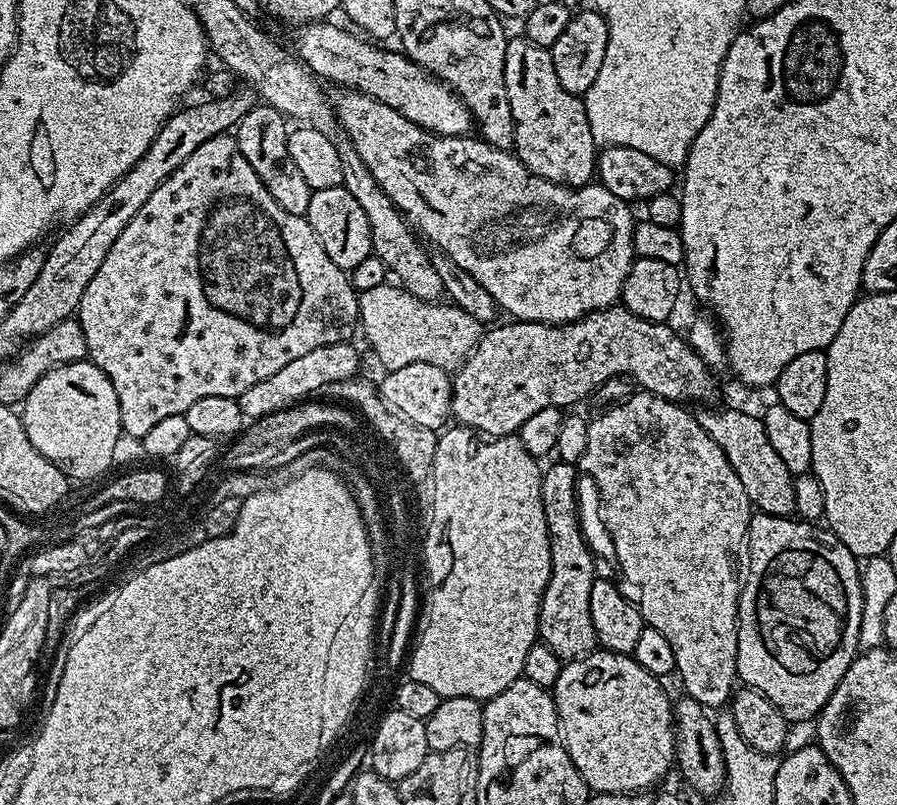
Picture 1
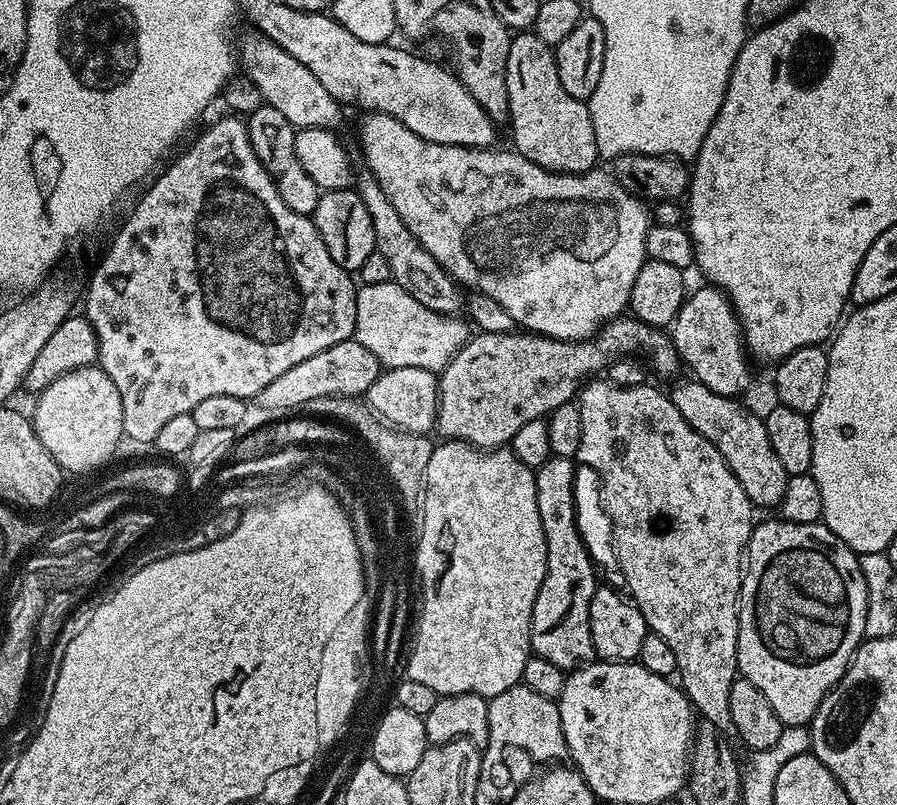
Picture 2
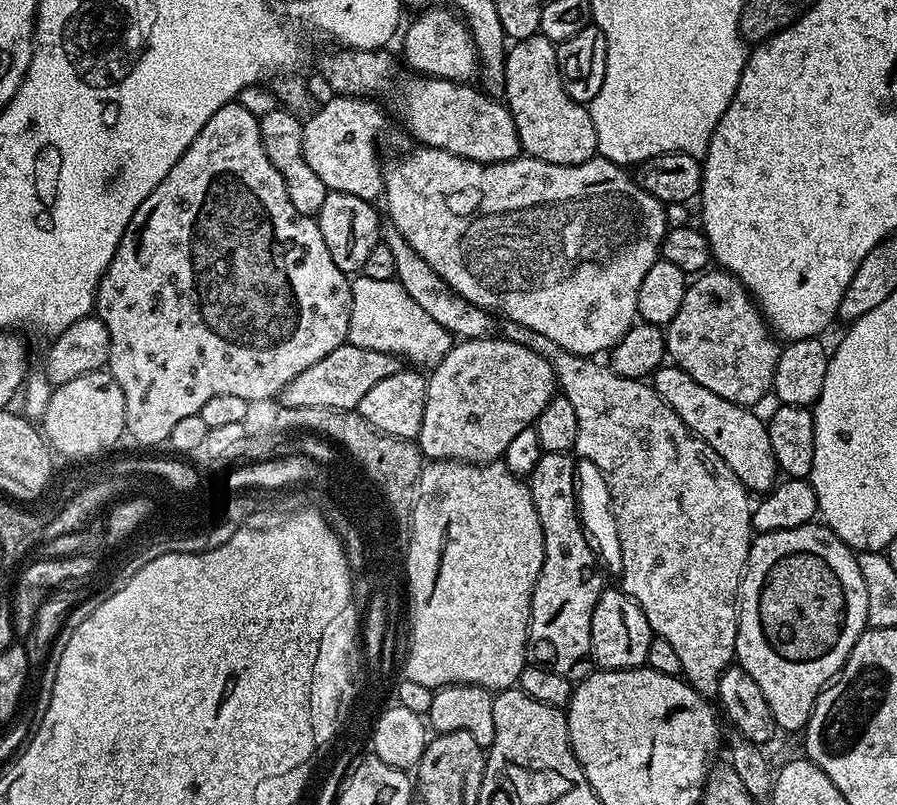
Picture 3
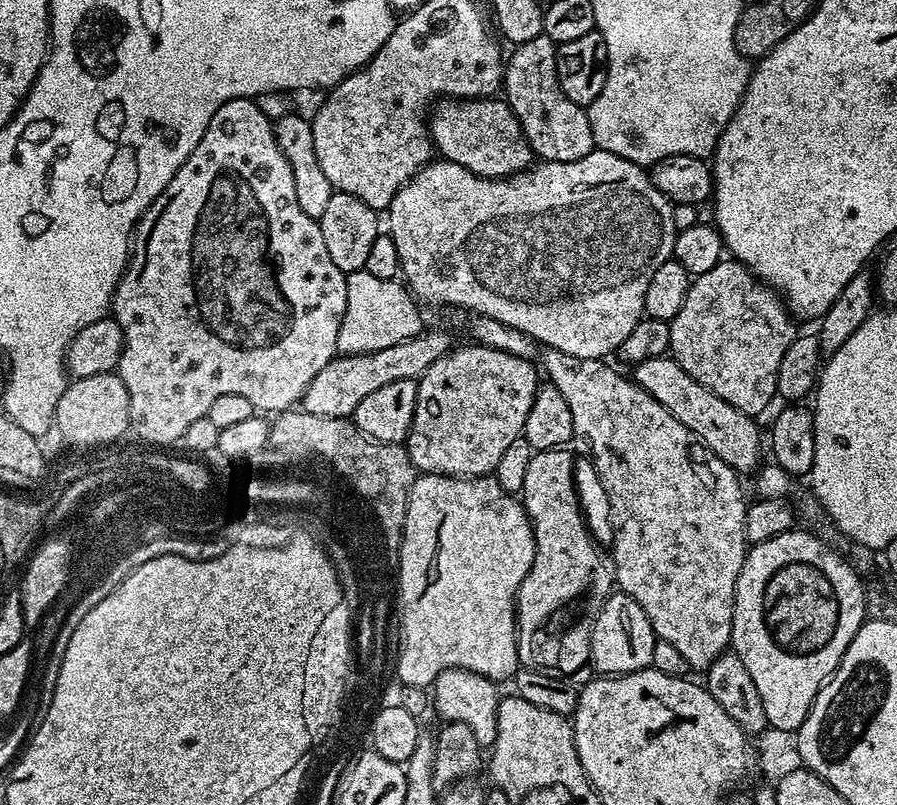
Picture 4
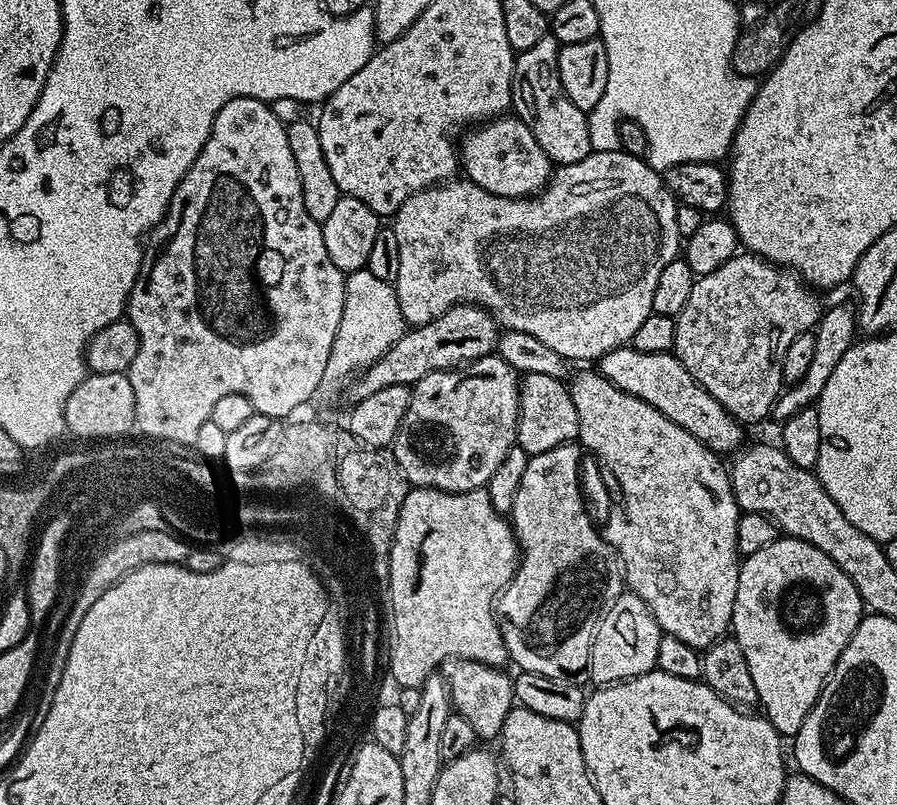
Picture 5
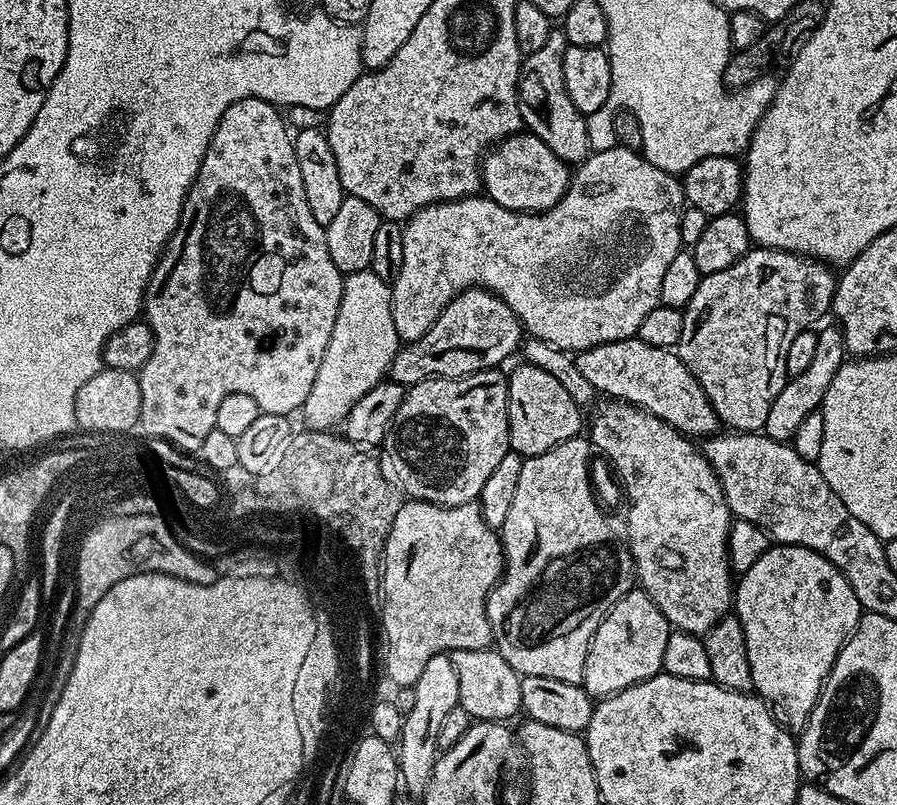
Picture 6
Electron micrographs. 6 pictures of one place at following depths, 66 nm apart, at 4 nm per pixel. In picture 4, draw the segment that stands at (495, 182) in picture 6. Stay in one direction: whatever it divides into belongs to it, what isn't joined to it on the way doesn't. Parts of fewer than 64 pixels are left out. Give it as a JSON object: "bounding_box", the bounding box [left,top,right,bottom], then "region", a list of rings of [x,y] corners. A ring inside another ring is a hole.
{"bounding_box":[428,98,534,180],"region":[[[444,98],[431,109],[428,131],[441,157],[487,180],[505,180],[531,168],[534,153],[514,110],[504,98]]]}

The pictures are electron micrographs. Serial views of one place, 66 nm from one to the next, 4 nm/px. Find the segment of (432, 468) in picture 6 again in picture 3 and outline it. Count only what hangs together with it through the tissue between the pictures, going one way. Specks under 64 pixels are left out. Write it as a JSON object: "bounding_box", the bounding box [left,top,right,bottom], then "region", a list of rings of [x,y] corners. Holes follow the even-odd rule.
{"bounding_box":[418,338,558,464],"region":[[[485,338],[483,340],[460,340],[453,343],[452,349],[447,352],[442,359],[431,369],[432,376],[427,377],[426,386],[426,410],[422,410],[422,430],[418,437],[421,456],[429,461],[433,460],[462,460],[465,464],[491,464],[499,461],[504,455],[506,446],[510,446],[510,441],[514,439],[514,434],[519,434],[521,430],[533,427],[537,418],[546,410],[546,406],[557,395],[558,385],[556,382],[556,371],[552,368],[552,363],[542,354],[534,354],[534,350],[528,348],[527,343],[516,340],[496,340],[497,338]]]}

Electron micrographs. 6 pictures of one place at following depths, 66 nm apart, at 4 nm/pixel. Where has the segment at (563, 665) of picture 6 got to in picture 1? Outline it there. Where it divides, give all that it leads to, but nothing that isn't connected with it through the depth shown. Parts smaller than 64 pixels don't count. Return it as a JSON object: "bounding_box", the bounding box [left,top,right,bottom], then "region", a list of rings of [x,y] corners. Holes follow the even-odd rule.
{"bounding_box":[539,462,597,661],"region":[[[555,462],[542,472],[542,510],[546,510],[546,530],[550,534],[552,573],[540,603],[539,639],[561,661],[577,660],[597,651],[594,622],[590,618],[590,586],[594,579],[594,555],[580,529],[579,506],[576,500],[578,468],[575,464]]]}

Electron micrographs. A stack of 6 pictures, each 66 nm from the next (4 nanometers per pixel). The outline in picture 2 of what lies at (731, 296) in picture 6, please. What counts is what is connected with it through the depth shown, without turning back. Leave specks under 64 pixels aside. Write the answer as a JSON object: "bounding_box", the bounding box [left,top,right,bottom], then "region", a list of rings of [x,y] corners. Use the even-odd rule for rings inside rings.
{"bounding_box":[670,286,752,397],"region":[[[703,286],[696,293],[689,295],[678,310],[675,320],[670,325],[672,345],[680,356],[683,367],[689,368],[691,375],[702,381],[710,390],[723,396],[739,397],[739,392],[744,392],[752,384],[752,368],[748,365],[749,353],[744,343],[744,330],[740,326],[740,319],[732,308],[728,295],[715,286]]]}

